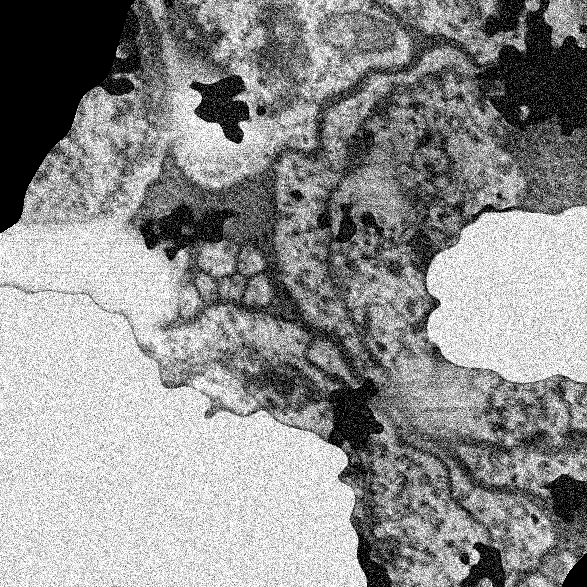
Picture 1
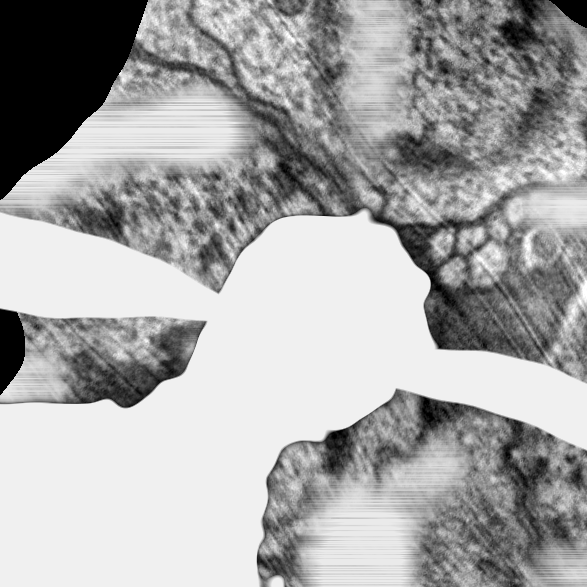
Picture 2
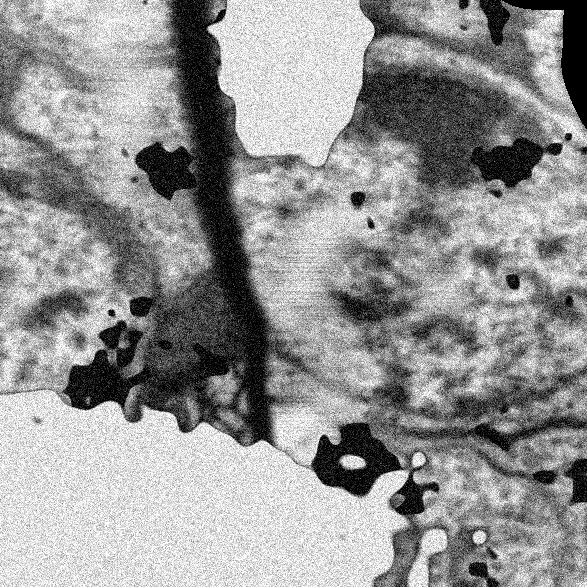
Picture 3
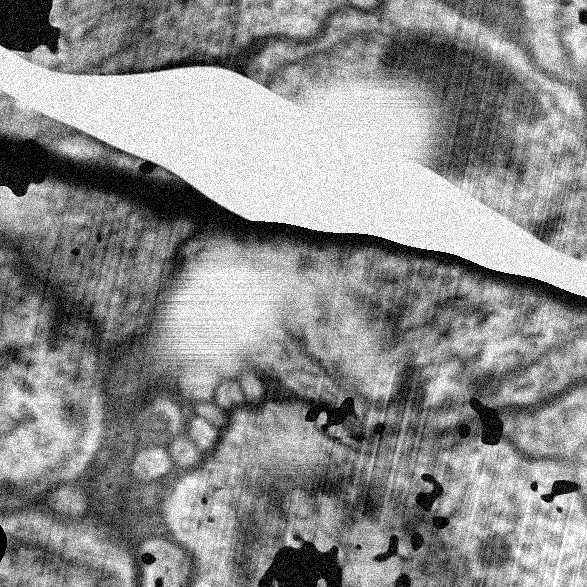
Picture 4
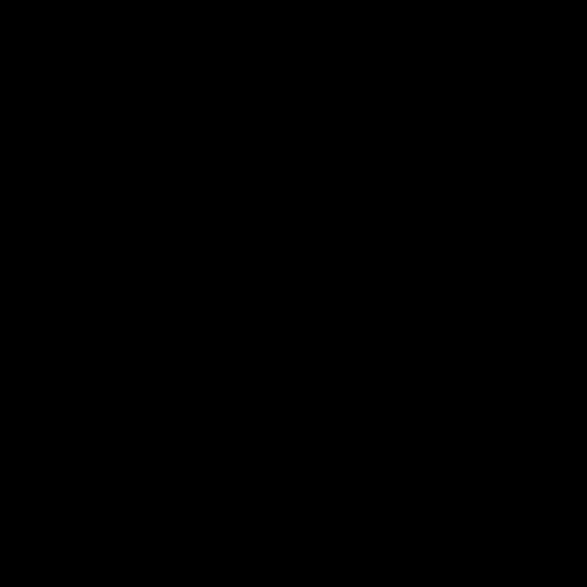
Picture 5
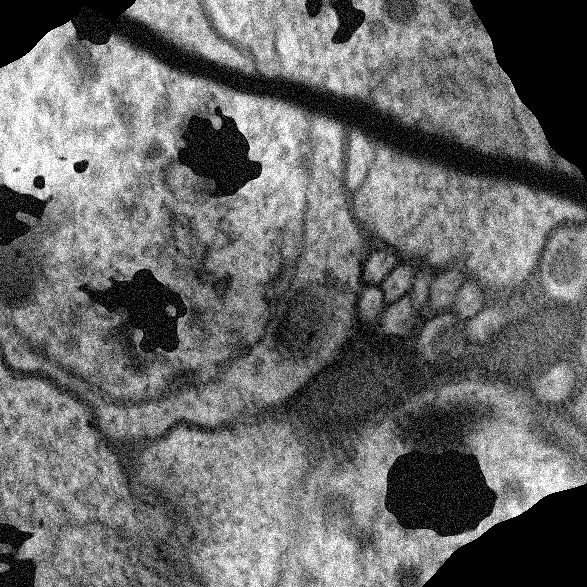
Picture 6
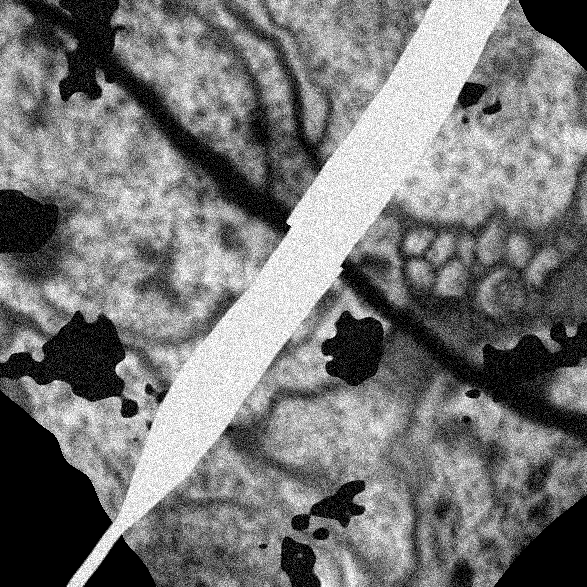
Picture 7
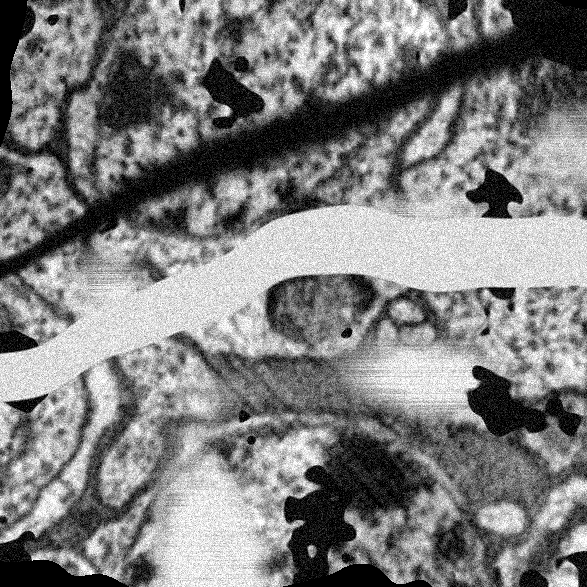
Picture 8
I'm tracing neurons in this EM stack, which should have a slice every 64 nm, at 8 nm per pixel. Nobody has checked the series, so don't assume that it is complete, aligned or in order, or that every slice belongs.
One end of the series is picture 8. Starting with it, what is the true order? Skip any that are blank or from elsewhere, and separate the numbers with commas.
8, 7, 6, 3, 4, 2, 1

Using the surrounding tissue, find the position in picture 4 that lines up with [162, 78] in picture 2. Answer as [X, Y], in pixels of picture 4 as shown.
[578, 363]

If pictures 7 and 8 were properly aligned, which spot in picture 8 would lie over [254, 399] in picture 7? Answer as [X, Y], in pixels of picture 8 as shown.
[125, 243]

